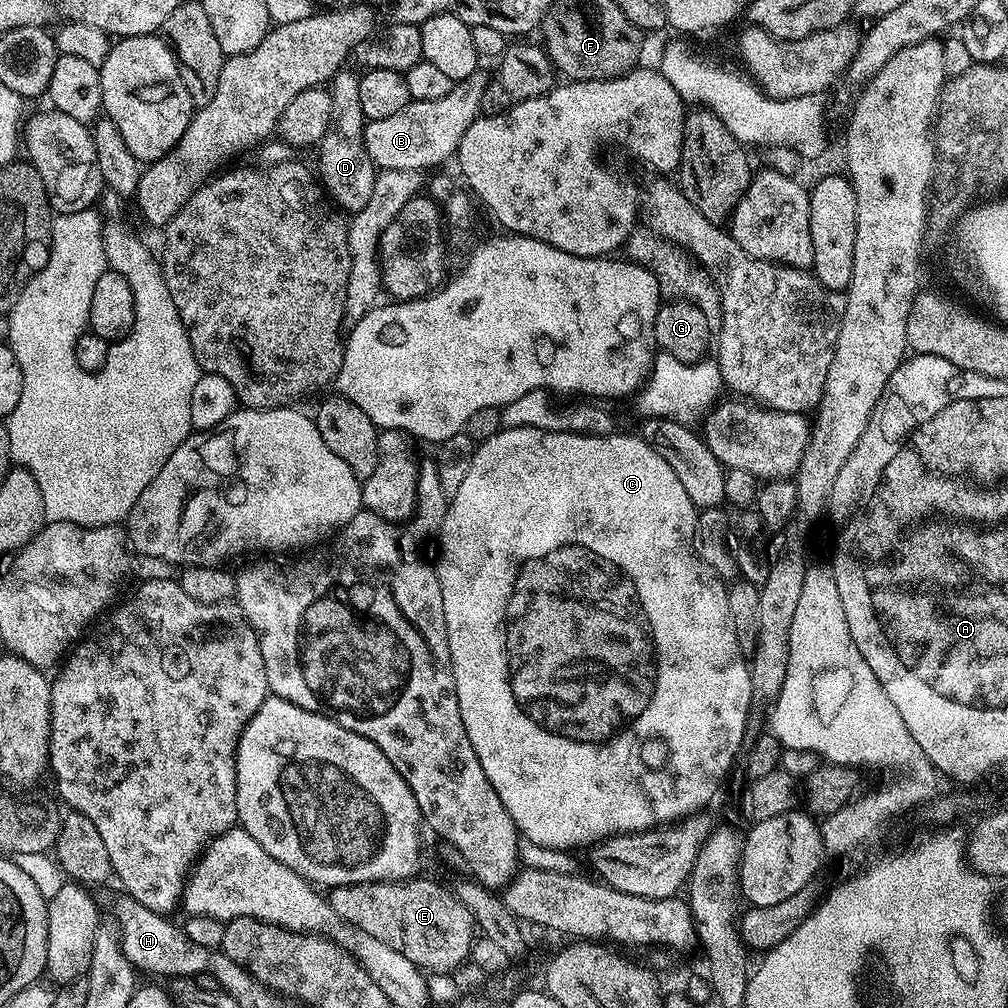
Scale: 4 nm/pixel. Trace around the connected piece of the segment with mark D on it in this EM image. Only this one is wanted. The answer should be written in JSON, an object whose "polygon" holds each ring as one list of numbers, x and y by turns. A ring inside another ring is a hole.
{"polygon":[[340,69,330,81,328,88,331,94,330,126,318,145,320,152,316,170,329,199,345,213,354,214,370,202,378,170,365,148,364,125,366,121,358,95,361,75,349,70],[346,79,348,86,344,86]]}

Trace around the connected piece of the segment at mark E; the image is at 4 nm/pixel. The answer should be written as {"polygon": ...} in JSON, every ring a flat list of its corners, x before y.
{"polygon":[[409,878,382,880,379,884,341,884,327,893,328,905,340,920,386,942,398,954,406,954,425,973,452,974,472,954,474,917,451,887,443,888,432,880]]}

